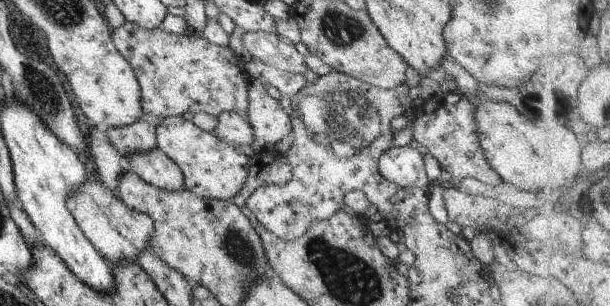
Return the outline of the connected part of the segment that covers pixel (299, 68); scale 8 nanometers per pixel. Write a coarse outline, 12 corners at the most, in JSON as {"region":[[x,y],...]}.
{"region":[[246,32],[253,59],[282,72],[307,68],[294,44],[275,32]]}

